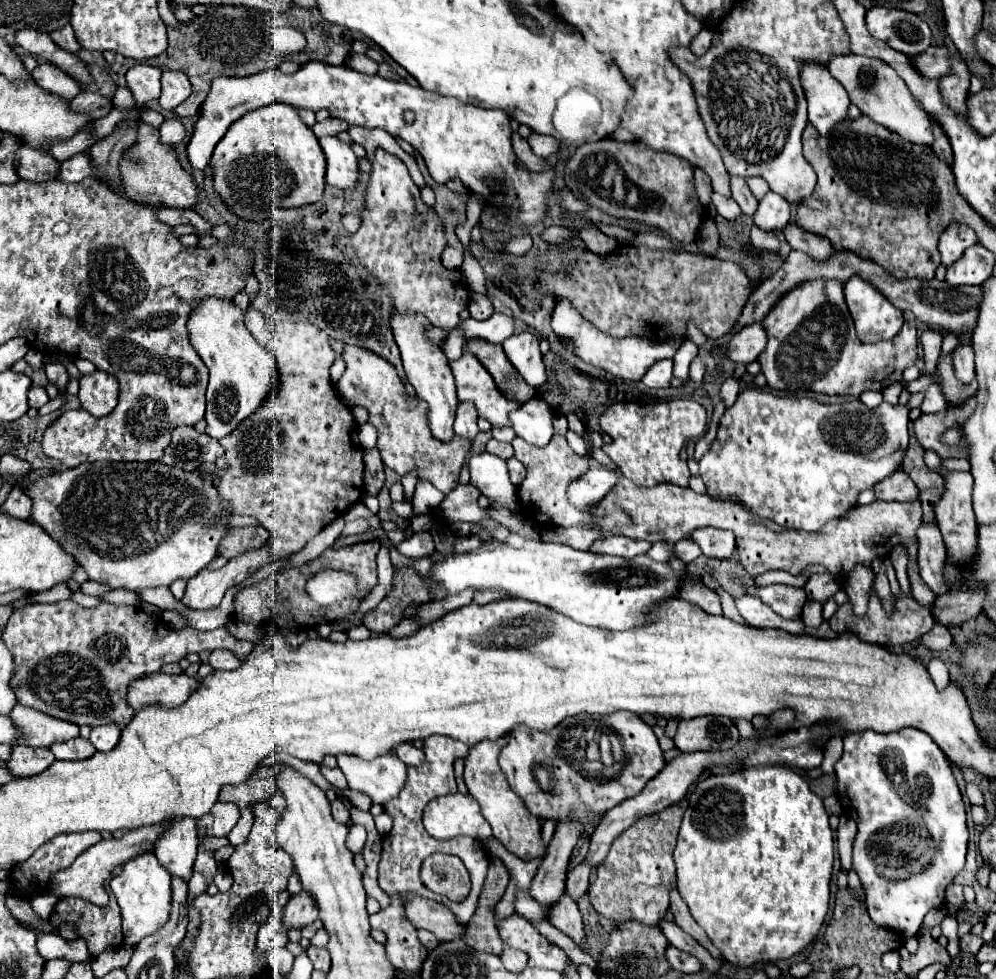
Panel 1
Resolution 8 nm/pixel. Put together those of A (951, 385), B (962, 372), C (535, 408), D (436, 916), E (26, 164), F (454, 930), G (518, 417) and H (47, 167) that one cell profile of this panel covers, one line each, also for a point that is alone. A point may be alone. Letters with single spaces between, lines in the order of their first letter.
A
B
C G
D F
E H

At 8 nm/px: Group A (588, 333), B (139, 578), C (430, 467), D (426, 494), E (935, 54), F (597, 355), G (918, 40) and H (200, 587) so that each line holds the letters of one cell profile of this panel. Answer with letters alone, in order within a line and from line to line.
A F
B
C
D
E
G
H

